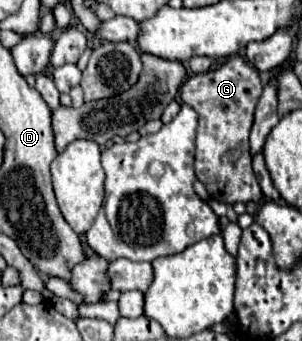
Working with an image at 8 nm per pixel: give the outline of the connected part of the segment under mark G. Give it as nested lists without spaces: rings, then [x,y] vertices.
[[[233,57],[215,71],[191,75],[181,85],[181,101],[191,105],[199,115],[195,173],[209,191],[209,197],[219,203],[259,203],[259,183],[249,155],[249,131],[261,91],[263,83],[257,69],[243,57]]]

